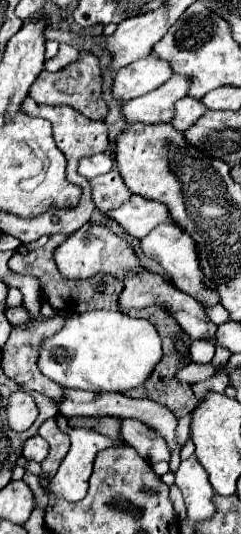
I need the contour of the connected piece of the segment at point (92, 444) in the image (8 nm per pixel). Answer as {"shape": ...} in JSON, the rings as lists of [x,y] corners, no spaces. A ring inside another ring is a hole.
{"shape":[[[61,413],[55,416],[57,425],[67,431],[71,437],[71,449],[63,459],[57,475],[49,489],[55,491],[57,497],[67,501],[79,501],[87,495],[87,481],[93,471],[93,459],[99,449],[109,447],[115,441],[107,435],[101,435],[93,429],[73,429],[66,424],[66,417]]]}

